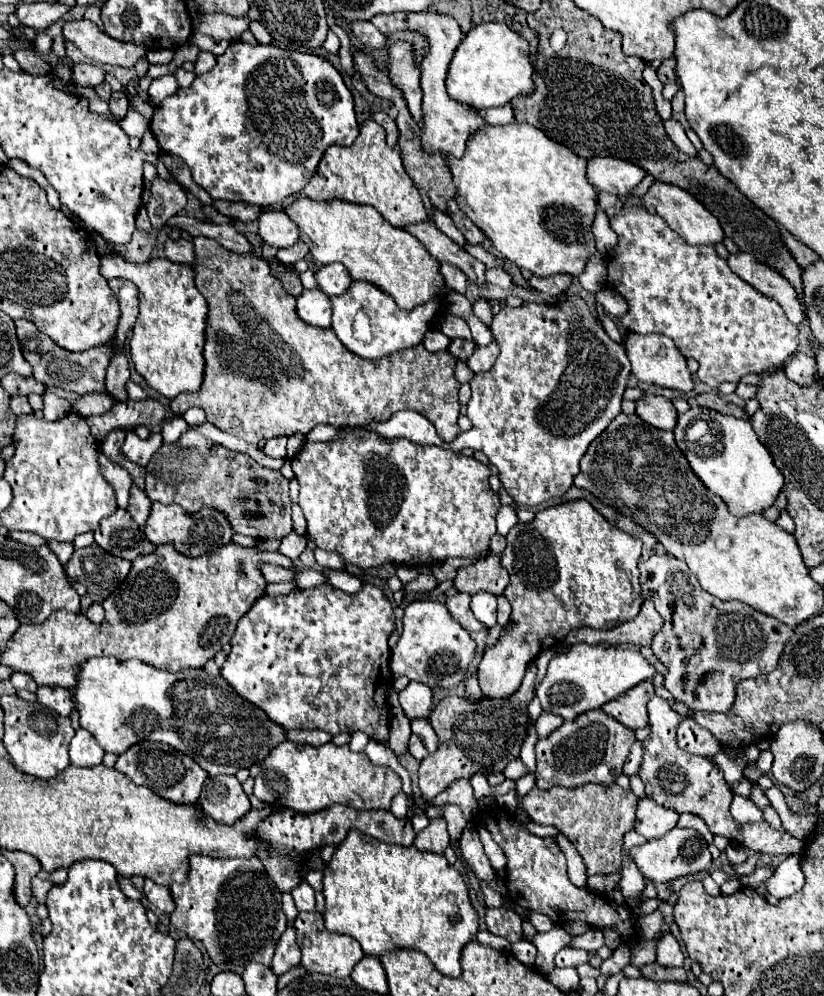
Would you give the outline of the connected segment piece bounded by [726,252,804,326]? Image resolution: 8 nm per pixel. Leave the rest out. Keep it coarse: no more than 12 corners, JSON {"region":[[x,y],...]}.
{"region":[[746,252],[728,254],[732,272],[774,298],[798,326],[804,308],[780,272]]}

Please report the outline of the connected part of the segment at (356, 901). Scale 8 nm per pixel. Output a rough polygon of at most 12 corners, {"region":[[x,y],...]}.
{"region":[[350,830],[324,924],[458,976],[478,932],[444,854]]}

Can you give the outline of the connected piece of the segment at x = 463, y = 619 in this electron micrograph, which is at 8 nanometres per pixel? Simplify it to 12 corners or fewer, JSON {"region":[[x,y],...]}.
{"region":[[468,594],[446,600],[452,616],[468,630],[480,632],[480,624],[468,606]]}

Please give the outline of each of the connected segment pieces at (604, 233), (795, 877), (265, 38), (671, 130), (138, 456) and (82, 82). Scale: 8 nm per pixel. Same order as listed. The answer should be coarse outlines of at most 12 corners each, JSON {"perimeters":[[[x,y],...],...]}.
{"perimeters":[[[602,208],[596,210],[592,232],[596,248],[612,254],[618,238]],[[788,856],[764,884],[776,898],[804,886],[800,856]],[[250,24],[258,44],[272,44],[272,36],[262,24]],[[676,118],[664,120],[666,134],[682,152],[696,156],[696,148],[688,140]],[[128,432],[120,454],[134,464],[146,466],[160,448],[162,436],[154,432],[142,440]],[[74,64],[72,82],[98,86],[104,82],[102,66]]]}

